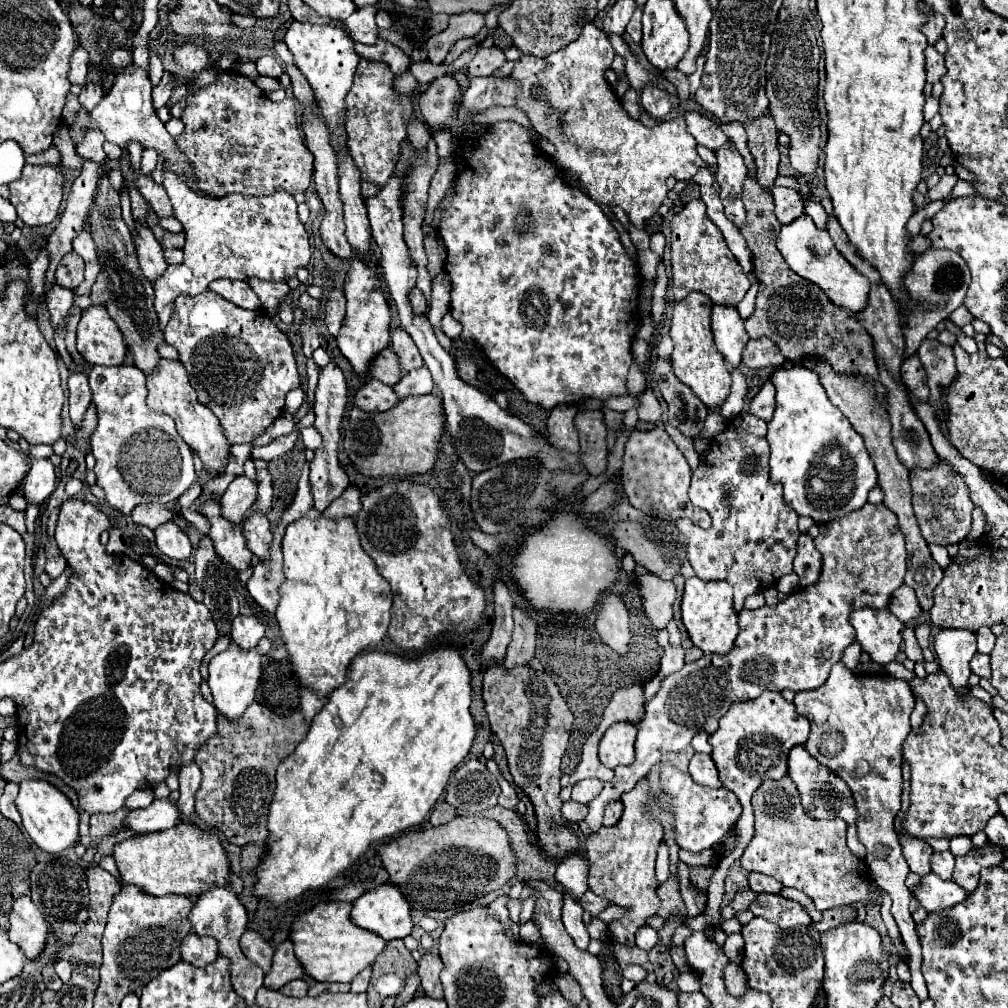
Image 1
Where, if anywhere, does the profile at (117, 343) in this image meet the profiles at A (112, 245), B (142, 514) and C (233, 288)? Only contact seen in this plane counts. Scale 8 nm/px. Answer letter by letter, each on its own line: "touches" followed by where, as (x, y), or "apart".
A: touches (117, 326)
B: apart
C: apart

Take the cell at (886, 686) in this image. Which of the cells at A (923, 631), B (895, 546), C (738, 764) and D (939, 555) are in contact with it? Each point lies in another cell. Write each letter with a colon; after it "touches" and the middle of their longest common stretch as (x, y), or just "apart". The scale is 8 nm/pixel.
A: apart
B: touches (823, 682)
C: touches (805, 717)
D: apart

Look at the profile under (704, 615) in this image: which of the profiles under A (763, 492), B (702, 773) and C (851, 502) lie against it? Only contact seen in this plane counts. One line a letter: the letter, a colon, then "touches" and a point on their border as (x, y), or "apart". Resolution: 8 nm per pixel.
A: touches (727, 583)
B: apart
C: apart

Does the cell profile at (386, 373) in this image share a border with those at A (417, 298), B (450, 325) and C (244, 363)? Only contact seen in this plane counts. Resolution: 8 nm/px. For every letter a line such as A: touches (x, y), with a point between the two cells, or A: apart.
A: apart
B: apart
C: apart

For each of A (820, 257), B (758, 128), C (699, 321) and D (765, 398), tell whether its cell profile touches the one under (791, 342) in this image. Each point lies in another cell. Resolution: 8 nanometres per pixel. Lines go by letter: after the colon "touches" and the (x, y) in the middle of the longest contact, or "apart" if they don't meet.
A: touches (808, 279)
B: touches (759, 185)
C: apart
D: apart

